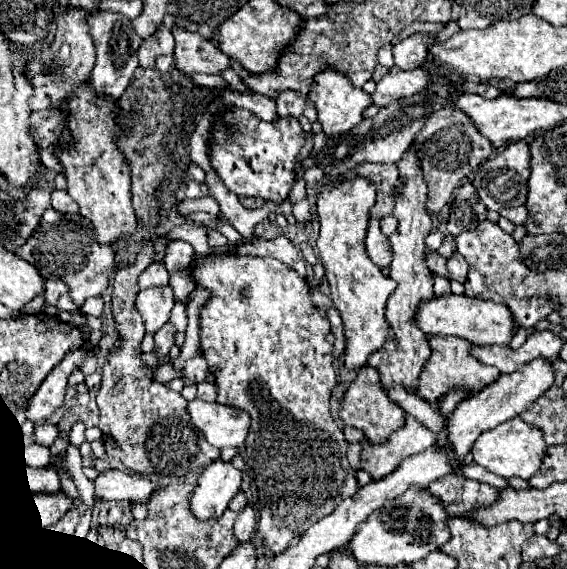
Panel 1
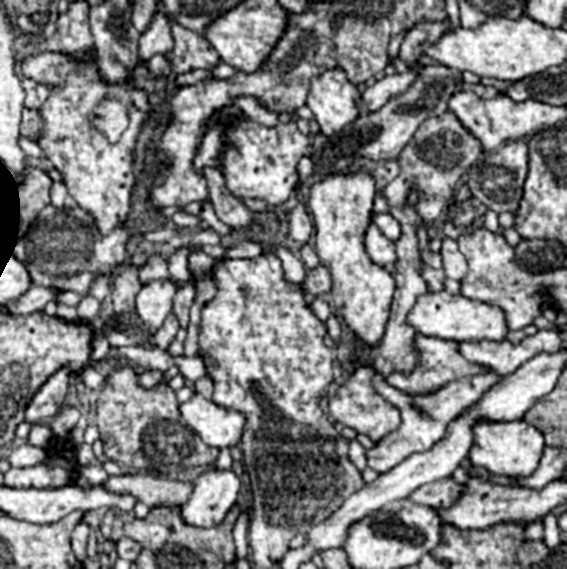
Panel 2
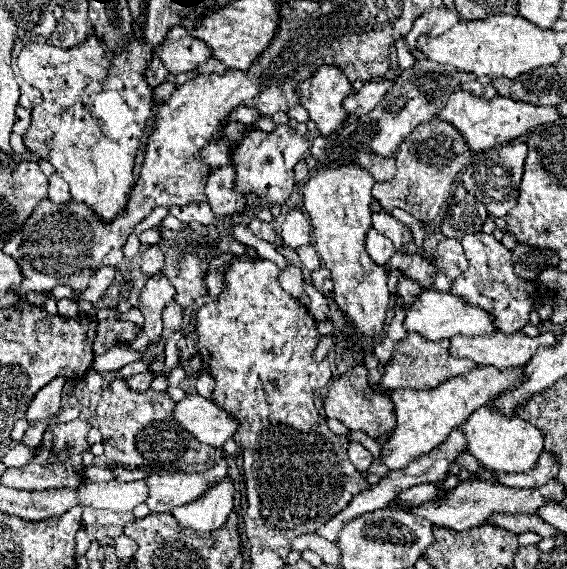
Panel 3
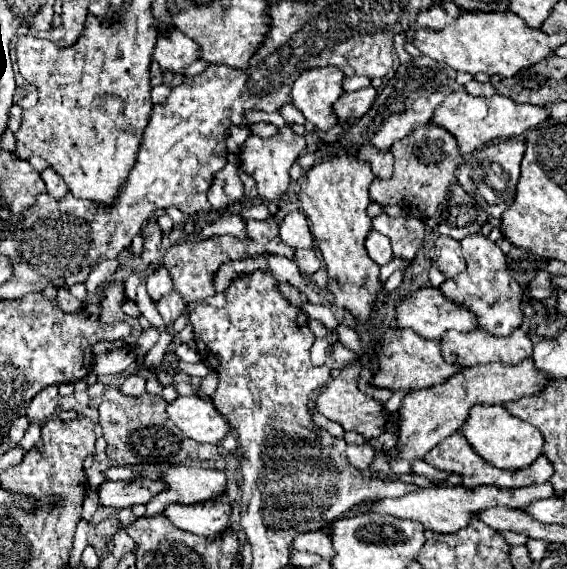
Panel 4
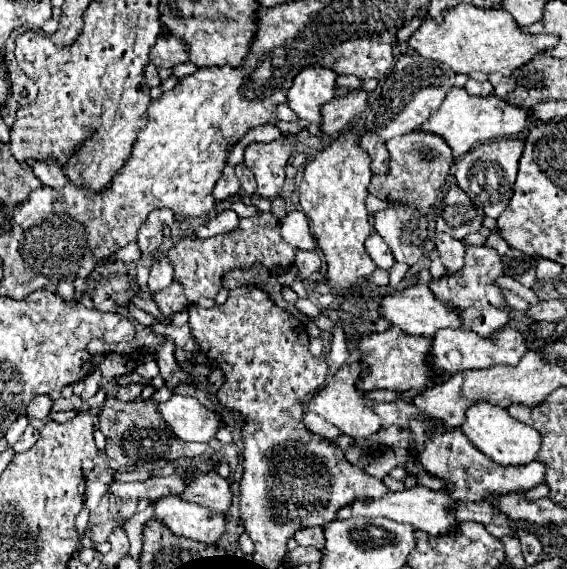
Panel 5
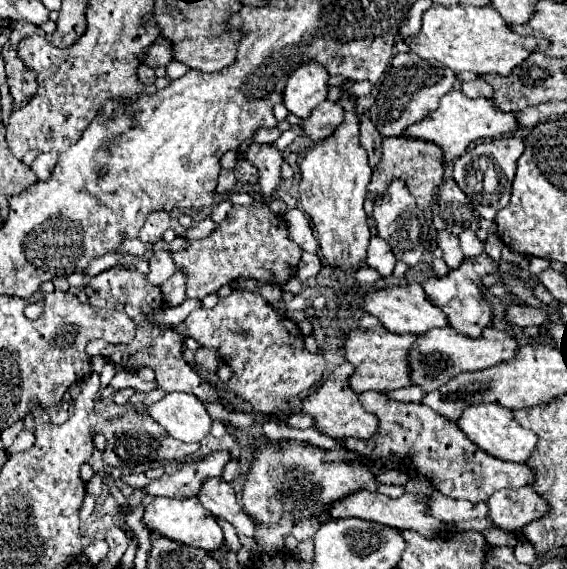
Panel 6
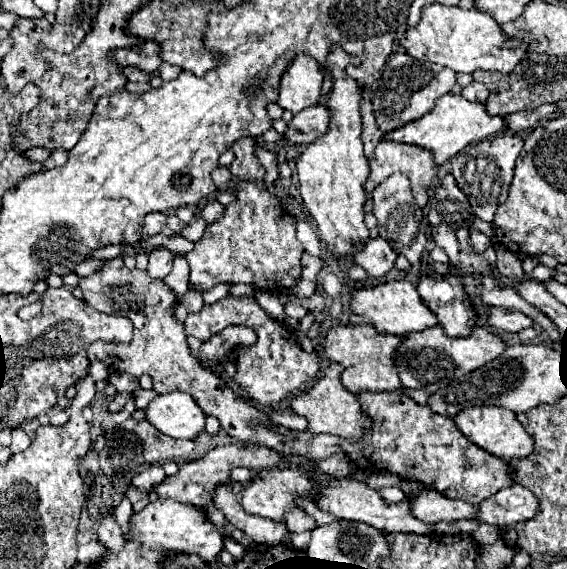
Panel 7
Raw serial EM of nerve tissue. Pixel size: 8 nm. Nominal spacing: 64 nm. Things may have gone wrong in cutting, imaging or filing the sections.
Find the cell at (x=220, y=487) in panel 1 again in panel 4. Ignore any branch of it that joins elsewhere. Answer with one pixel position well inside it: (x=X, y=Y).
(x=206, y=520)

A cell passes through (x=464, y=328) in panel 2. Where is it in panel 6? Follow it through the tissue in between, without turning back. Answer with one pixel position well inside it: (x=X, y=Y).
(x=405, y=308)

